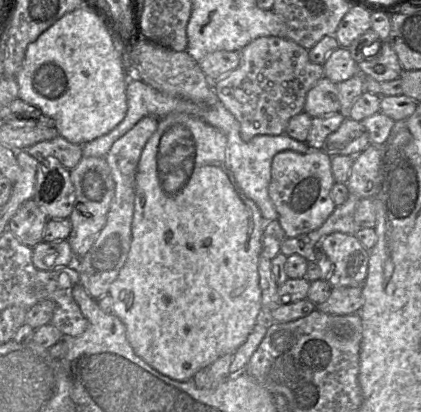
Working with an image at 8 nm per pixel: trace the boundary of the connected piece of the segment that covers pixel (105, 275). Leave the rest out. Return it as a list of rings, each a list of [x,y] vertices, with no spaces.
[[[145,116],[140,119],[127,133],[113,143],[105,156],[115,184],[114,196],[104,227],[89,251],[80,259],[76,259],[74,264],[79,274],[79,283],[95,300],[108,294],[110,285],[126,262],[131,244],[137,166],[145,144],[157,129],[159,119],[155,116]]]

